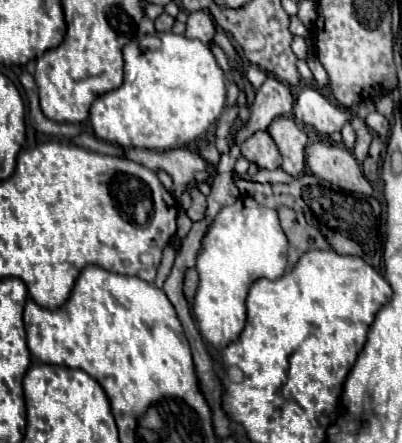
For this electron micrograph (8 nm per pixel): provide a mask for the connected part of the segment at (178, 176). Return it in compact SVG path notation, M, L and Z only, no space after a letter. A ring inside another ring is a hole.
M130 148L126 150L126 156L150 170L166 170L172 180L172 192L176 198L182 196L188 182L206 182L206 162L200 154L188 150L188 148L174 148L168 152L152 152L152 150L138 150Z

